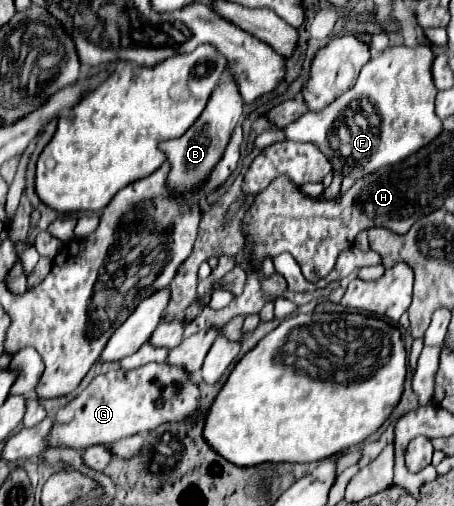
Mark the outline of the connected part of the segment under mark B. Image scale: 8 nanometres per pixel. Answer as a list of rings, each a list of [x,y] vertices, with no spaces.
[[[226,78],[212,92],[210,102],[206,104],[202,116],[192,124],[192,128],[186,134],[182,134],[180,138],[166,140],[160,144],[160,150],[168,156],[168,162],[172,164],[172,170],[168,176],[168,186],[174,192],[178,192],[178,194],[190,192],[190,190],[198,188],[210,176],[210,170],[218,164],[218,158],[222,158],[224,148],[230,140],[230,134],[242,116],[242,108],[244,108],[244,102],[242,102],[236,80]]]

